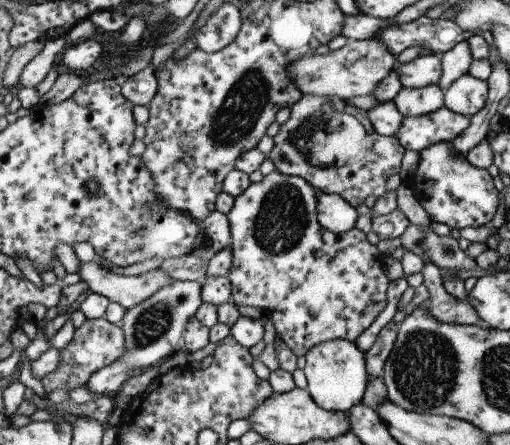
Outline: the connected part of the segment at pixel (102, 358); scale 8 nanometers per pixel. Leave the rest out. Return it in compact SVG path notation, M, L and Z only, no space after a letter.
M105 318L86 319L79 328L73 330L69 344L64 349L59 350L58 366L40 379L43 389L46 393L53 389L64 390L64 392L78 388L83 389L93 372L118 361L124 351L123 330L118 324L110 323Z

